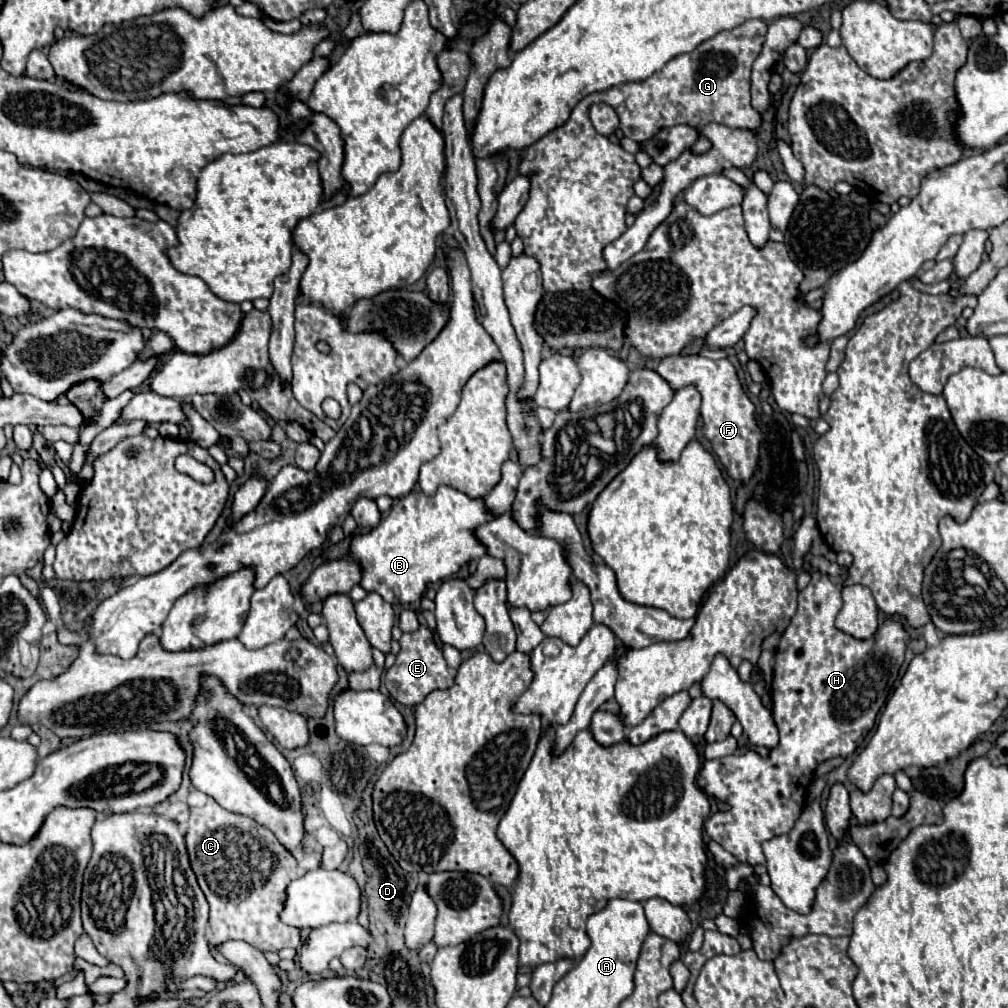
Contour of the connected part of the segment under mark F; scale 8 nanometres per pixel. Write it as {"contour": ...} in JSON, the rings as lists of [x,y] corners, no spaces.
{"contour":[[[677,355],[663,357],[655,371],[669,383],[673,391],[693,385],[701,393],[701,419],[703,437],[711,443],[713,453],[719,457],[721,465],[727,469],[727,475],[735,481],[749,481],[755,473],[759,459],[761,429],[755,419],[755,405],[747,397],[735,367],[727,359],[707,359],[703,355]]]}

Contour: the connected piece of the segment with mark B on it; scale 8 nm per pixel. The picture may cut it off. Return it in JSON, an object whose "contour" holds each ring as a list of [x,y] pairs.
{"contour":[[[441,485],[435,497],[427,497],[421,491],[409,493],[393,503],[389,515],[381,519],[381,523],[375,529],[353,537],[349,545],[349,559],[361,567],[359,585],[365,591],[377,591],[389,603],[415,603],[423,597],[427,585],[439,583],[455,575],[465,563],[485,555],[485,547],[477,541],[475,529],[491,519],[493,515],[485,511],[483,499],[469,499],[461,491],[447,485]]]}

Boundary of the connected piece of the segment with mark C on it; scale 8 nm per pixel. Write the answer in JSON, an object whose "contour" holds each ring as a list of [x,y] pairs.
{"contour":[[[209,799],[203,807],[191,807],[189,813],[191,817],[189,817],[189,829],[187,829],[185,841],[187,841],[191,869],[197,875],[199,887],[205,893],[211,907],[209,943],[215,947],[227,939],[241,939],[251,943],[259,951],[279,951],[283,947],[297,949],[301,945],[299,929],[281,923],[279,911],[281,911],[289,881],[305,875],[305,869],[299,867],[293,855],[277,841],[277,837],[269,829],[265,829],[251,817],[231,813],[223,809],[219,803],[215,803],[213,799]]]}

